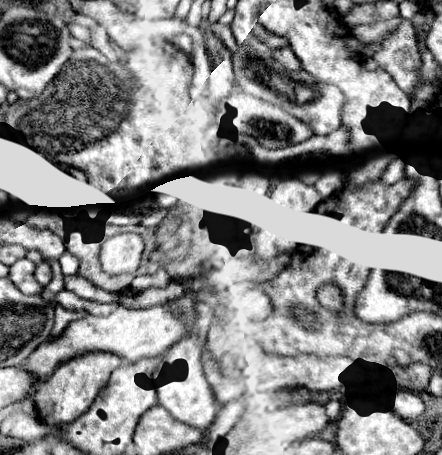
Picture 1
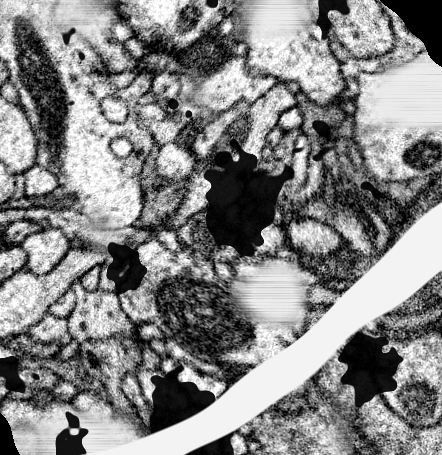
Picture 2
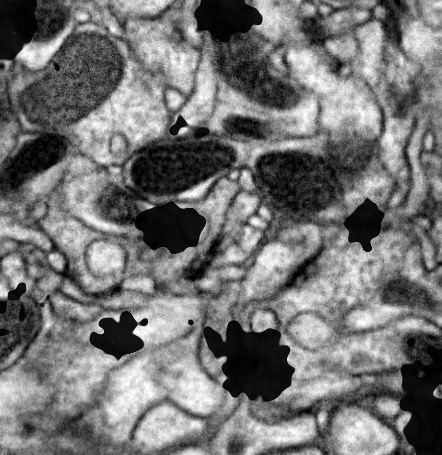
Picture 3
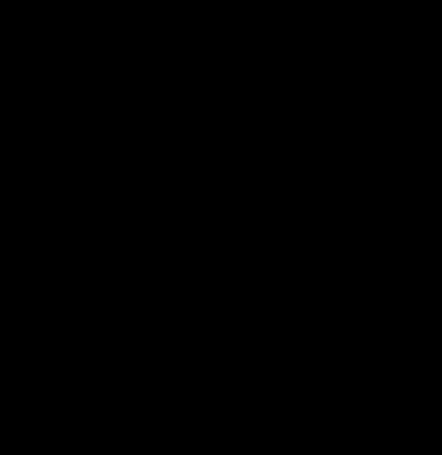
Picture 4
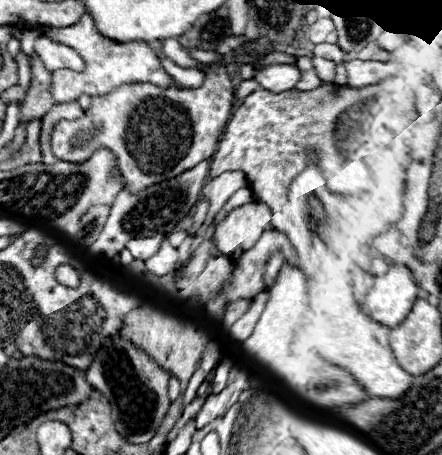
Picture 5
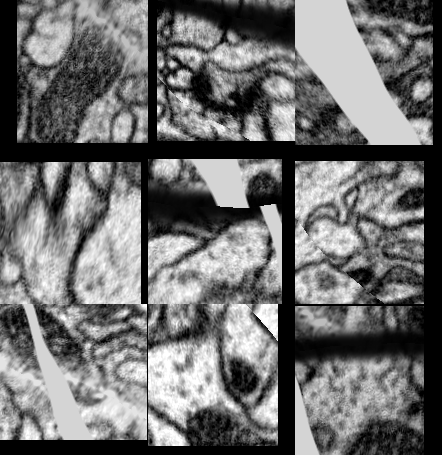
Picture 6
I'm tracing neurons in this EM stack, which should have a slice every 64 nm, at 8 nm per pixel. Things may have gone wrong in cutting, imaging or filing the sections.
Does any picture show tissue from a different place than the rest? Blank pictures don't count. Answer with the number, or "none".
2

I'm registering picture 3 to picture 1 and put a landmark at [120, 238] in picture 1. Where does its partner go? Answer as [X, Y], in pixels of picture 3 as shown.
[103, 243]

